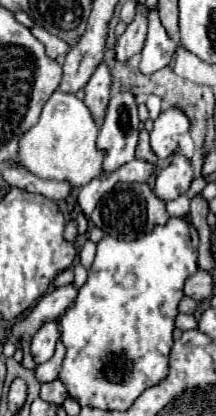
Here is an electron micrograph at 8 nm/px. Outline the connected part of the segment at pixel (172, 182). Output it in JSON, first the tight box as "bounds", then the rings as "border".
{"bounds":[155,155,193,201],"border":[[[175,155],[173,163],[169,167],[165,167],[159,175],[157,175],[157,181],[155,181],[155,195],[163,201],[173,201],[177,199],[179,195],[183,195],[189,185],[191,185],[191,179],[193,179],[193,167],[191,163],[183,157],[183,155]]]}

